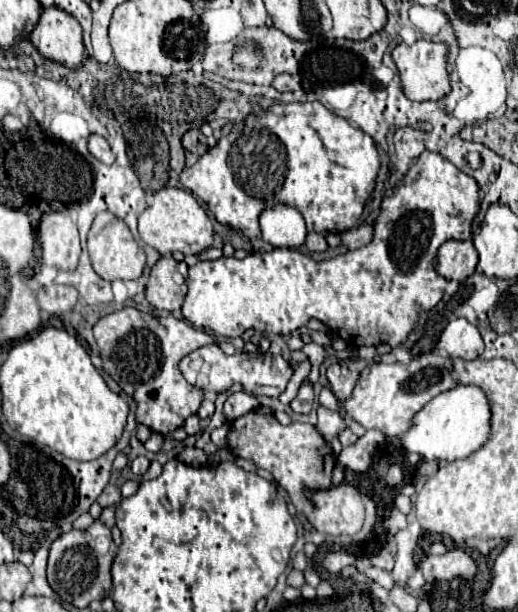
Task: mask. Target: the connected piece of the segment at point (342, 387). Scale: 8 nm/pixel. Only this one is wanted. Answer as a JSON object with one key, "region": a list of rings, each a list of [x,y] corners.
{"region":[[[332,363],[326,371],[326,377],[328,377],[328,383],[330,383],[330,389],[332,393],[344,401],[350,397],[354,385],[356,385],[356,375],[342,363]]]}

